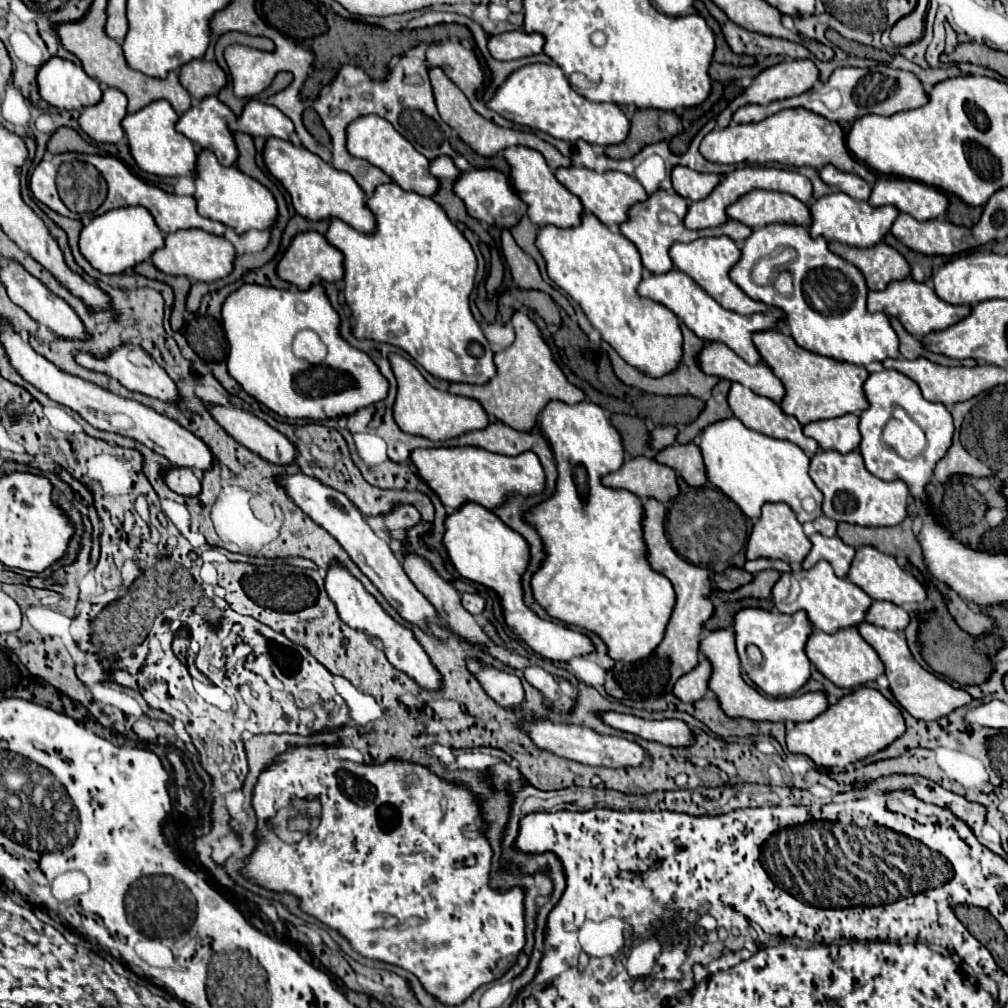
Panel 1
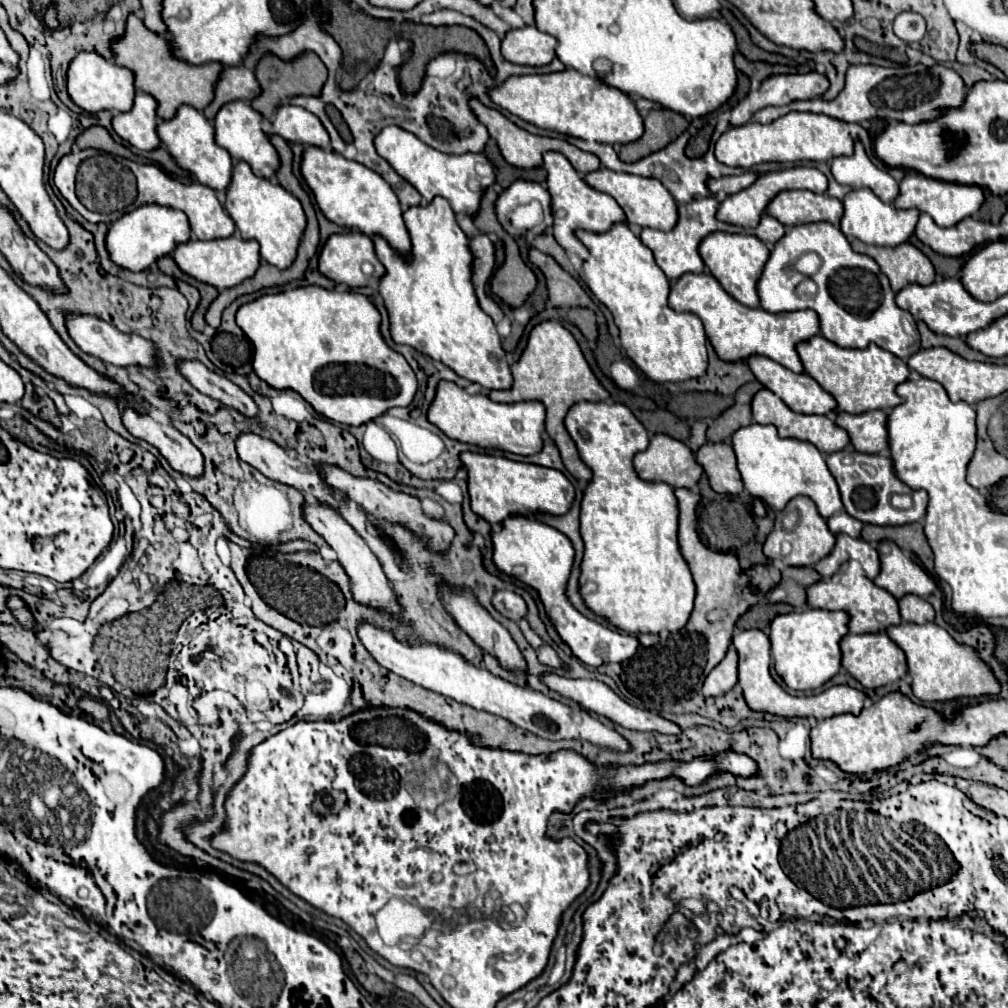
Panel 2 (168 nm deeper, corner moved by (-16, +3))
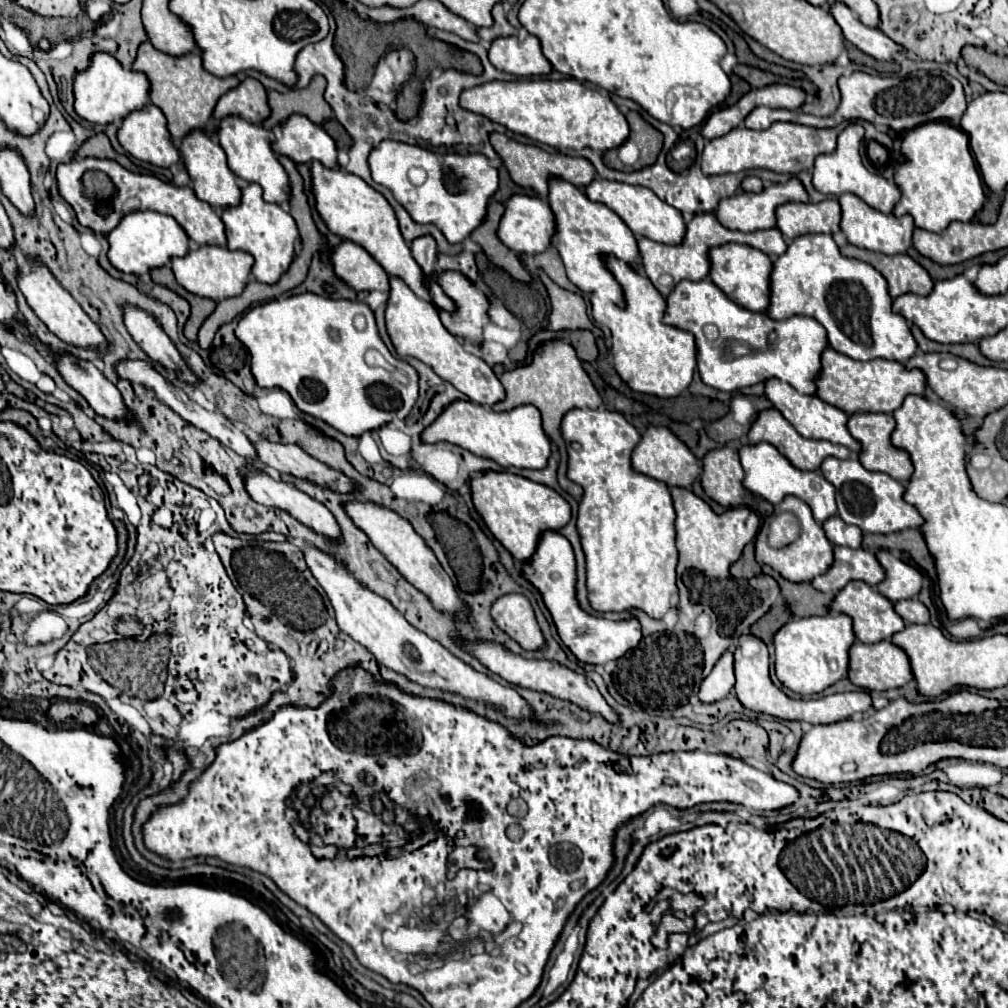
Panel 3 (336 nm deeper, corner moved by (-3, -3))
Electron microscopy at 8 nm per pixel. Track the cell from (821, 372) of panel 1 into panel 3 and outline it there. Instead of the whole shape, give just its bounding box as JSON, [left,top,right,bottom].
[815,348,925,414]

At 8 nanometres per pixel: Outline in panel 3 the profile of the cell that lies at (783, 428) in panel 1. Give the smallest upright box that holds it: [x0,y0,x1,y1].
[749,408,849,470]

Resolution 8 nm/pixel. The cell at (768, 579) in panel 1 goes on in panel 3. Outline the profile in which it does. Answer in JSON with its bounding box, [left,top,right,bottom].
[771,572,833,616]

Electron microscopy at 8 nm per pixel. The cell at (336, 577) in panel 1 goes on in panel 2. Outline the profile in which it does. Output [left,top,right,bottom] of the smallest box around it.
[302,502,400,616]

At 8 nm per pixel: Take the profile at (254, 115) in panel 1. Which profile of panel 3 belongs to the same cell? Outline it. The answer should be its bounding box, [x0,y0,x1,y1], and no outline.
[273,114,337,168]

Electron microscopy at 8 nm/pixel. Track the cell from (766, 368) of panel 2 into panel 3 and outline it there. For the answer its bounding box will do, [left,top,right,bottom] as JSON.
[765,378,859,452]

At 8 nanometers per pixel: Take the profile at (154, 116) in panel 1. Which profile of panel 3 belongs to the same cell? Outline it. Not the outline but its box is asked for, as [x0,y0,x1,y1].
[179,130,241,208]

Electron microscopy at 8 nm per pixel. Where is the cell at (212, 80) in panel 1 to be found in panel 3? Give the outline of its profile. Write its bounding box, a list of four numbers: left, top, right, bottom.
[213,78,267,124]

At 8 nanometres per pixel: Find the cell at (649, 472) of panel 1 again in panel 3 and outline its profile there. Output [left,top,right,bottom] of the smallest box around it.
[631,426,701,488]

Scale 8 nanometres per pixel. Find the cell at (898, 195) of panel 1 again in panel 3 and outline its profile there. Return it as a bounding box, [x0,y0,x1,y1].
[893,122,985,232]

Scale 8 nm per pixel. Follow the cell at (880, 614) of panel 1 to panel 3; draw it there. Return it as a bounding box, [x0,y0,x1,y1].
[895,598,929,624]

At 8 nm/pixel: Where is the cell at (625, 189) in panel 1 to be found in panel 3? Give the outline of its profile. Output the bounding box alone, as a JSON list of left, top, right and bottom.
[585,178,683,244]

